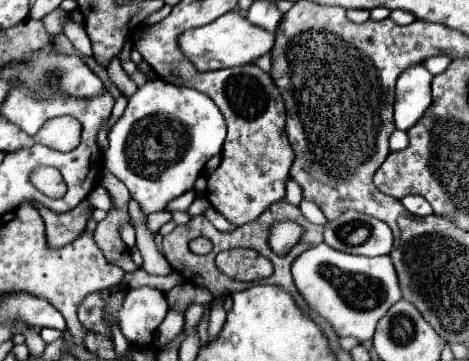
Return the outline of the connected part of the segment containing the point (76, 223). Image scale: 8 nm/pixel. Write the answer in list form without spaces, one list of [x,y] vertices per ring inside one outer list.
[[[83,200],[81,204],[77,204],[77,208],[63,212],[63,214],[49,212],[45,206],[39,206],[35,202],[29,202],[29,204],[33,204],[41,212],[49,248],[63,248],[65,244],[69,244],[77,236],[81,236],[81,232],[87,226],[87,220],[93,214],[93,206],[87,200]]]

